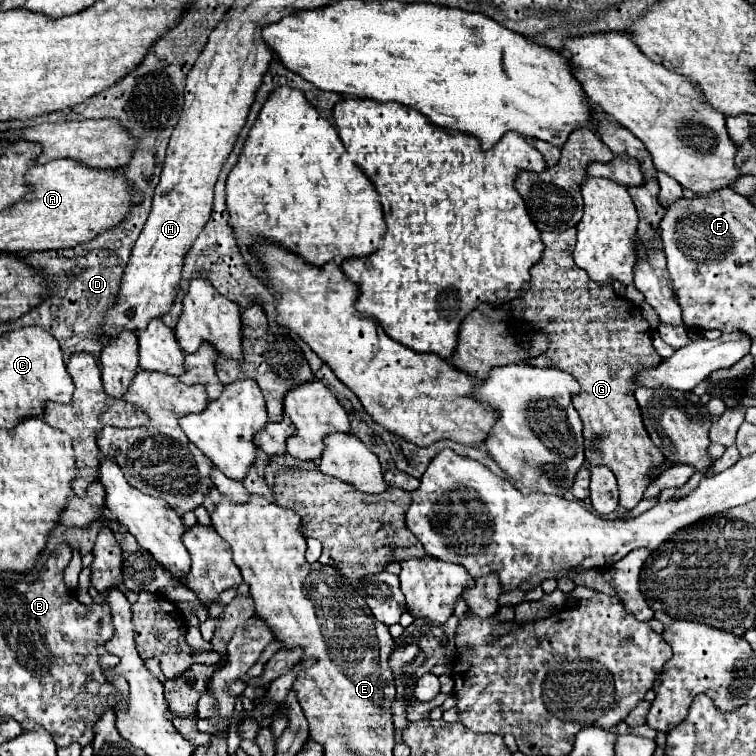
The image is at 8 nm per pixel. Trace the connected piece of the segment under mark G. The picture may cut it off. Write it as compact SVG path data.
M575 228L563 230L563 232L543 232L541 234L545 250L541 260L531 268L531 280L529 288L521 296L521 300L515 300L511 306L511 316L517 320L527 322L533 330L541 330L549 338L549 348L537 356L525 360L529 366L543 366L543 368L557 368L567 374L571 374L579 386L581 392L573 396L573 406L577 408L581 420L583 420L583 438L585 438L585 458L591 466L609 466L617 478L619 484L619 504L625 510L631 510L637 506L637 502L643 498L645 488L649 486L647 470L653 466L661 466L665 462L659 448L651 442L641 412L637 406L637 400L633 398L633 392L637 390L637 374L655 368L655 364L661 362L661 356L651 344L651 330L647 320L641 316L639 306L631 304L625 298L619 298L611 284L595 284L589 280L587 272L579 268L573 262L573 246L575 246Z

